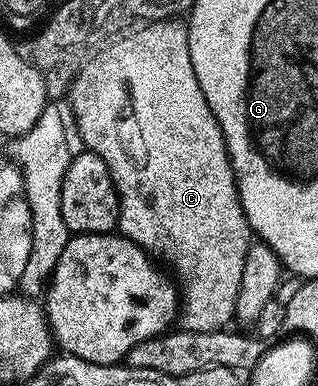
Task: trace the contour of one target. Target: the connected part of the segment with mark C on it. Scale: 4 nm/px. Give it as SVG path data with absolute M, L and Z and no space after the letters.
M174 18L145 22L133 31L114 39L85 61L68 90L69 108L85 143L82 145L99 154L111 170L121 200L117 219L120 235L174 268L179 285L180 327L186 332L220 332L234 323L235 298L239 298L243 262L247 262L251 243L251 229L243 214L223 130L207 106L207 98L203 98L199 78L195 78L188 27Z

